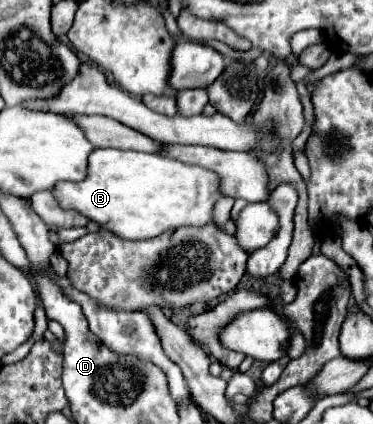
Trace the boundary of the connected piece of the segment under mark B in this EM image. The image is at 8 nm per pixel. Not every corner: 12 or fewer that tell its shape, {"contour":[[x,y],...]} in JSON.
{"contour":[[89,154],[61,208],[125,240],[211,222],[217,176],[159,154]]}

